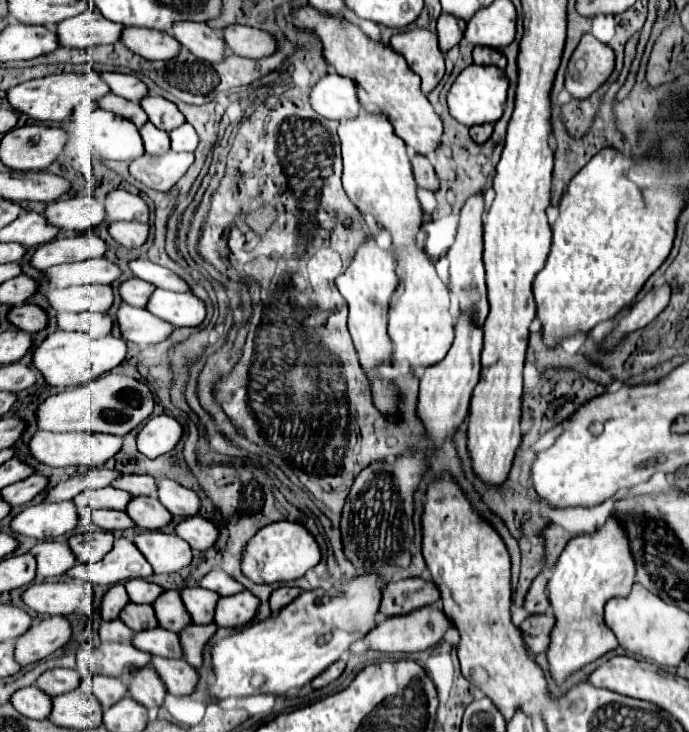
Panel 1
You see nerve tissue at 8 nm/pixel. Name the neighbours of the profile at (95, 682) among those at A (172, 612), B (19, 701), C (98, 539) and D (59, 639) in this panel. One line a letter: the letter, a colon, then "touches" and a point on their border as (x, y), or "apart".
A: apart
B: apart
C: apart
D: apart

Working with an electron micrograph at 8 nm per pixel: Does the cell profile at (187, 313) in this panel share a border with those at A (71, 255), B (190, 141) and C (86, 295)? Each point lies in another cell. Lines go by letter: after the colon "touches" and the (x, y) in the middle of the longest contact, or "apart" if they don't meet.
A: apart
B: apart
C: apart

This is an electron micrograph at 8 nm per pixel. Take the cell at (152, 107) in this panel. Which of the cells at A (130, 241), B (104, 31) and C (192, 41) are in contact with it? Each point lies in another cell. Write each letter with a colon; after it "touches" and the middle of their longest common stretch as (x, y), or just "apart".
A: apart
B: apart
C: apart

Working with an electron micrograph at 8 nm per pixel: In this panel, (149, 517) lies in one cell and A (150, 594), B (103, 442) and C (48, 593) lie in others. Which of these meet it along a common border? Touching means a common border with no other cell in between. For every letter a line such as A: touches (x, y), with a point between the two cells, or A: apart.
A: apart
B: apart
C: apart

